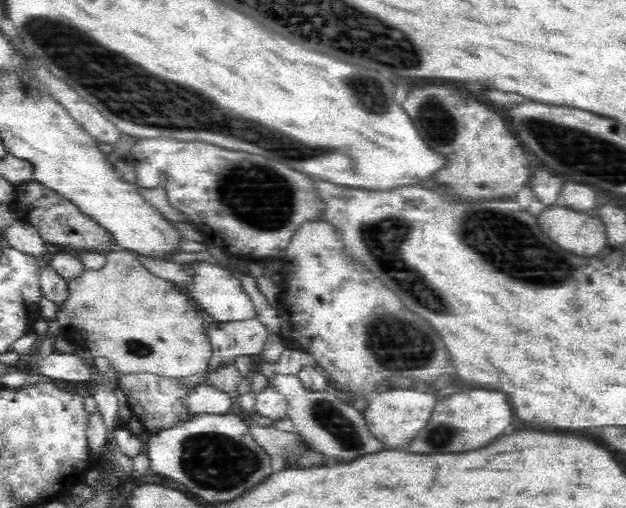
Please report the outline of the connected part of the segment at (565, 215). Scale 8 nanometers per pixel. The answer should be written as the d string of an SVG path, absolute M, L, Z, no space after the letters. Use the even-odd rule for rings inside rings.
M554 206L545 208L538 215L538 225L542 233L558 243L559 247L580 256L598 254L607 245L608 230L598 215L592 213L578 213L566 207Z

